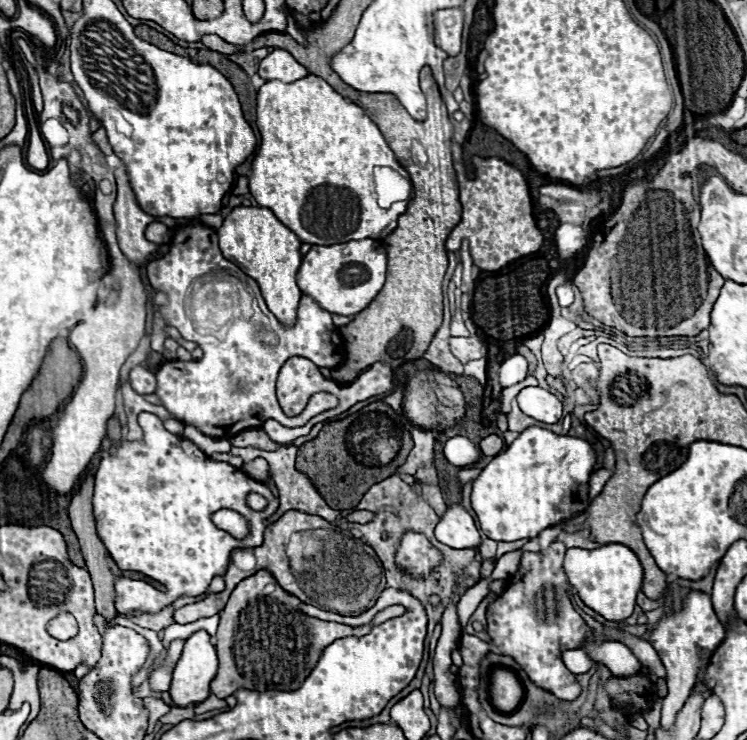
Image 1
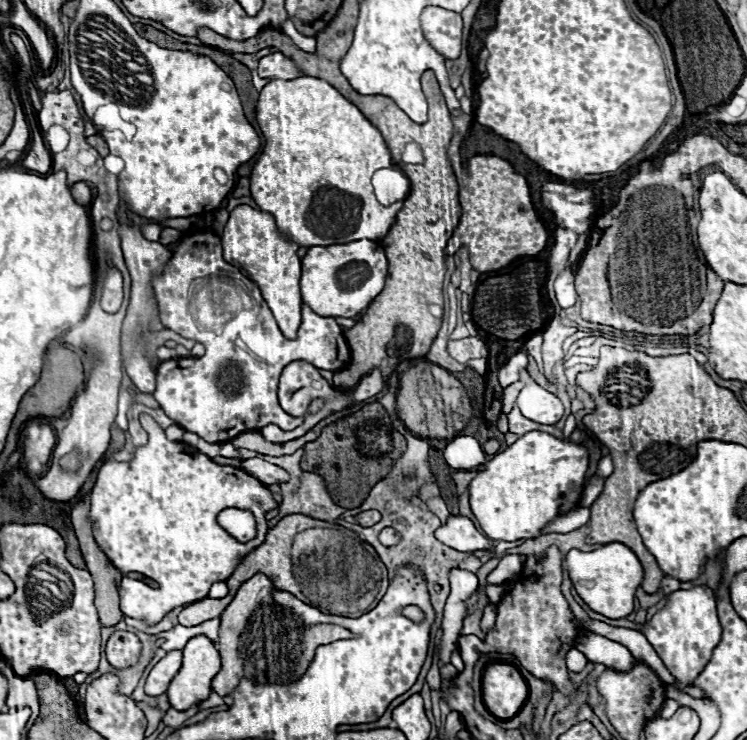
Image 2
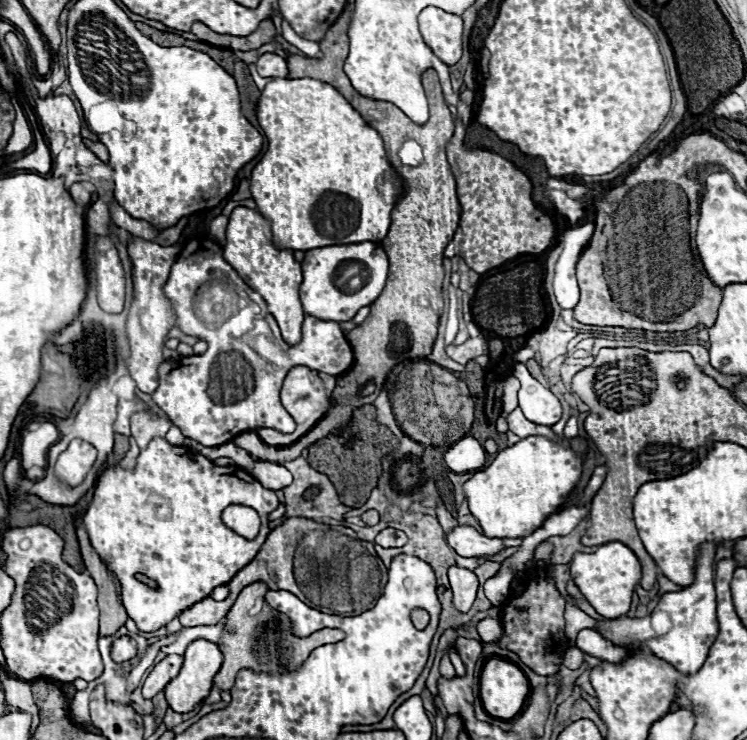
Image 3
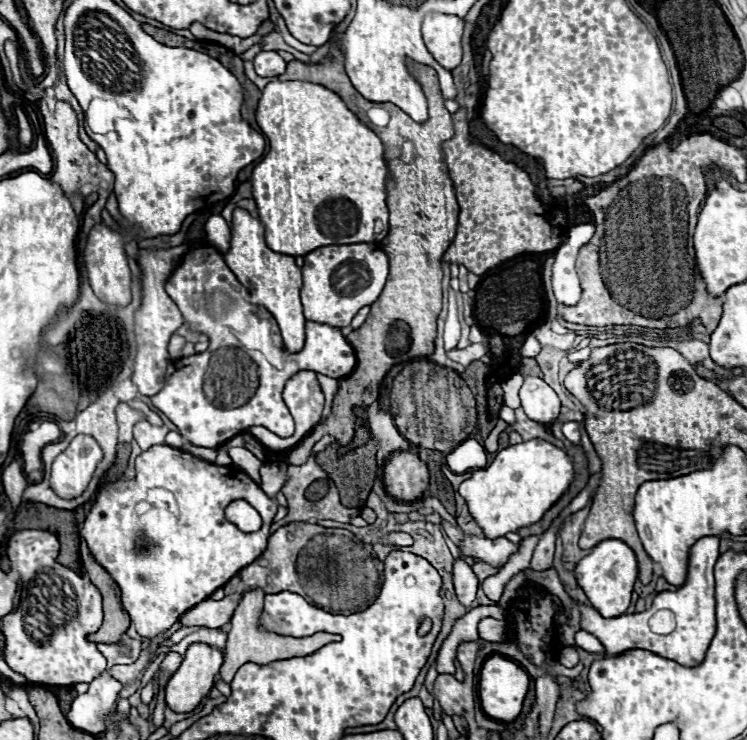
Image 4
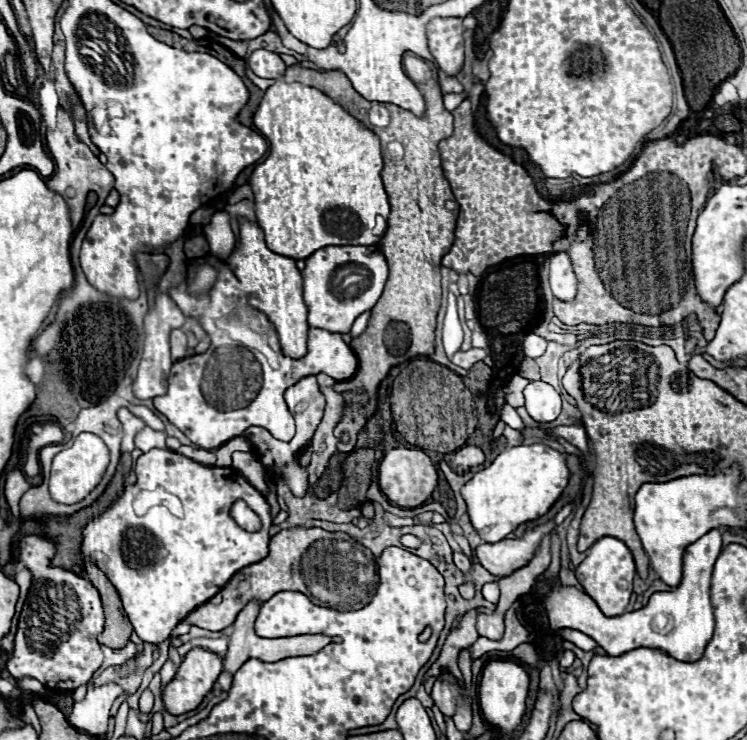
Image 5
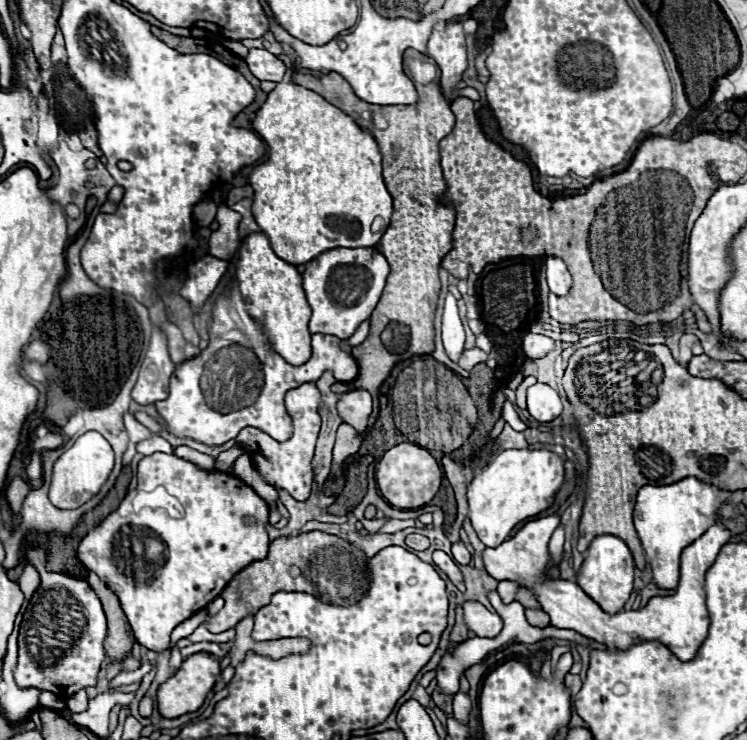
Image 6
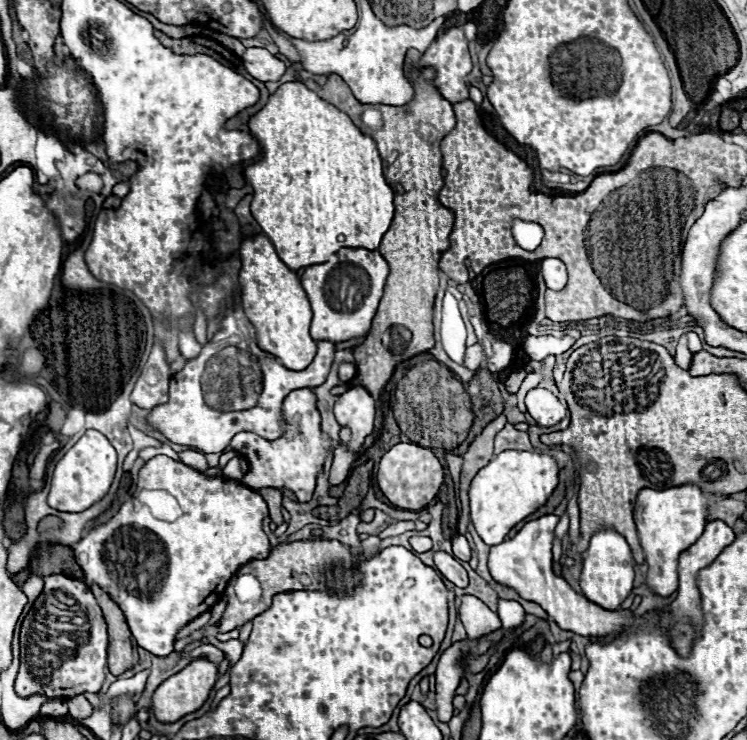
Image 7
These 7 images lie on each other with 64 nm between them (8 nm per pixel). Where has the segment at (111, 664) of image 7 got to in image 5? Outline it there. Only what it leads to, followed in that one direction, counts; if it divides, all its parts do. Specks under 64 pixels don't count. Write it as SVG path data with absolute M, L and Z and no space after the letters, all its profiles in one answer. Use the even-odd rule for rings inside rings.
M86 562L86 574L90 578L90 582L98 588L100 596L102 596L102 604L104 604L104 612L106 612L106 624L104 624L104 632L98 636L98 642L110 648L122 648L126 646L130 632L132 632L132 624L128 620L128 616L122 610L122 602L120 596L116 592L116 588L112 586L112 582L106 578L106 574L96 568L92 562Z

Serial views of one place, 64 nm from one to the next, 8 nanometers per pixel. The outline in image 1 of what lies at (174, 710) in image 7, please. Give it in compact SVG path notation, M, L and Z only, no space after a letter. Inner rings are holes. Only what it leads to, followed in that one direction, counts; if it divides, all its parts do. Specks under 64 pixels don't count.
M206 630L194 632L182 650L182 656L172 672L170 694L172 700L184 708L208 698L210 682L216 676L218 660L210 634Z

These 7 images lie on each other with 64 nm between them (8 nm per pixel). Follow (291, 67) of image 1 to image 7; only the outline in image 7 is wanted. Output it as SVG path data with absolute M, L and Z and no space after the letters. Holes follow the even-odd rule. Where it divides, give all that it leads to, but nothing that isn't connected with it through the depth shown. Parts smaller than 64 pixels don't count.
M248 48L242 56L242 62L248 74L262 82L278 82L286 72L284 62L264 48Z

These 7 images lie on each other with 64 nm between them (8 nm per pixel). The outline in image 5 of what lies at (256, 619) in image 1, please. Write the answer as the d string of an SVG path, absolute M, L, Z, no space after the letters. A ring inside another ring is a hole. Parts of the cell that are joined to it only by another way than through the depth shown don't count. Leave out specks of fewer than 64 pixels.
M252 600L238 612L236 622L232 624L234 632L228 638L228 652L224 656L224 672L234 674L250 658L258 658L262 662L278 662L278 660L290 658L290 656L310 656L334 640L334 638L324 636L324 634L304 634L304 636L294 636L294 638L260 638L254 632L254 620L258 616L258 610L260 610L260 602Z

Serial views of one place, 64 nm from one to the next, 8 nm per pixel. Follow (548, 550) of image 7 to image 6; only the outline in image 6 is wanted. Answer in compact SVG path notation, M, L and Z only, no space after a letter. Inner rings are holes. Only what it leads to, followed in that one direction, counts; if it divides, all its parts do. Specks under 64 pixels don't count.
M548 516L540 520L528 522L514 538L504 540L496 548L482 550L482 560L486 572L496 580L514 580L530 588L544 608L544 612L550 614L550 624L554 628L564 630L576 630L578 634L592 638L600 644L604 644L608 650L626 650L638 642L644 640L656 640L664 644L678 660L692 660L702 642L708 636L710 628L710 616L706 610L706 592L704 592L704 578L708 568L714 564L720 548L728 542L730 530L722 524L714 524L702 534L696 542L684 548L682 562L680 562L680 584L674 592L674 596L654 596L652 610L650 602L640 610L630 612L618 612L618 614L606 614L590 596L582 592L578 584L564 582L564 580L552 580L546 576L548 568L548 540L552 532L558 528L560 518Z

